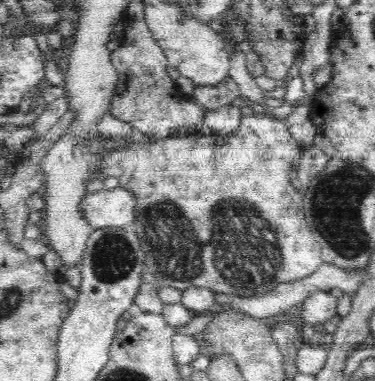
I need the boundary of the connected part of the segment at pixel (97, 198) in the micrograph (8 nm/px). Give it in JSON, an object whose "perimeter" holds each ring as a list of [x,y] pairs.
{"perimeter":[[[118,186],[116,189],[88,192],[79,205],[94,231],[98,228],[131,228],[136,216],[134,204],[136,201],[131,190]]]}

